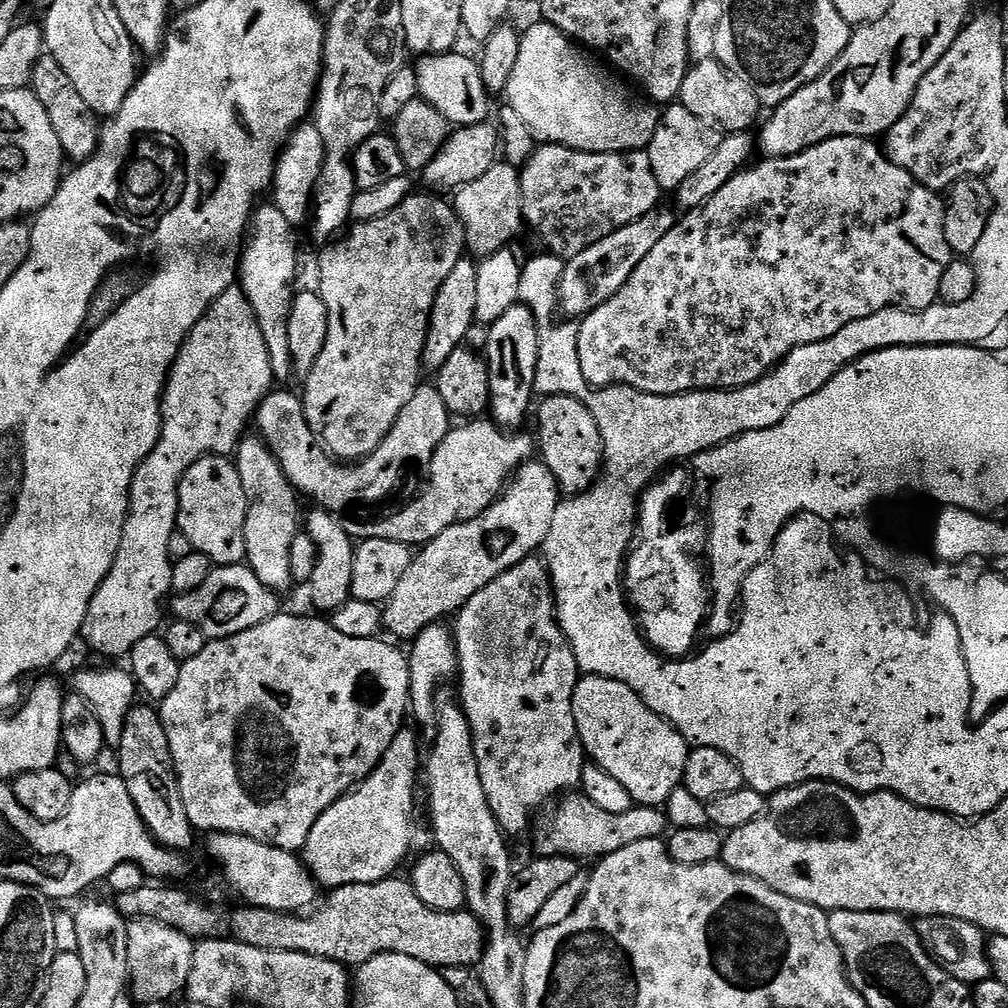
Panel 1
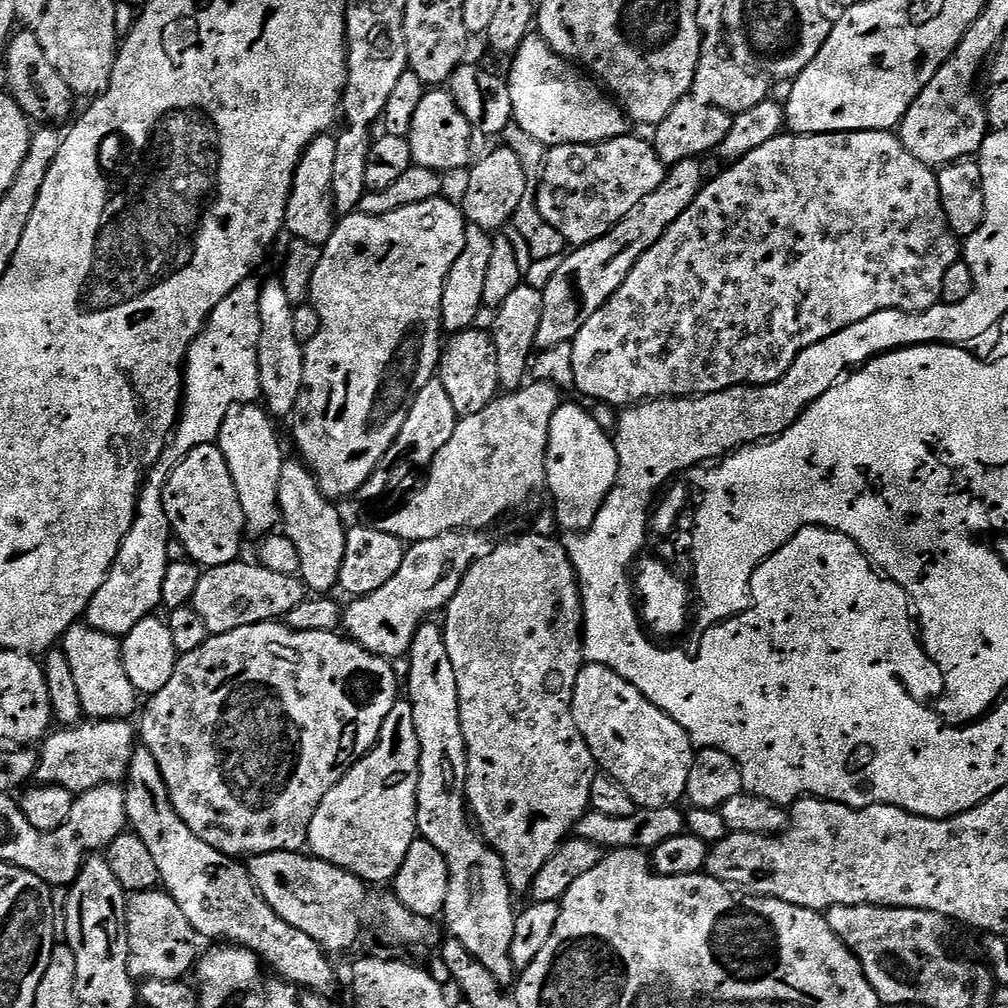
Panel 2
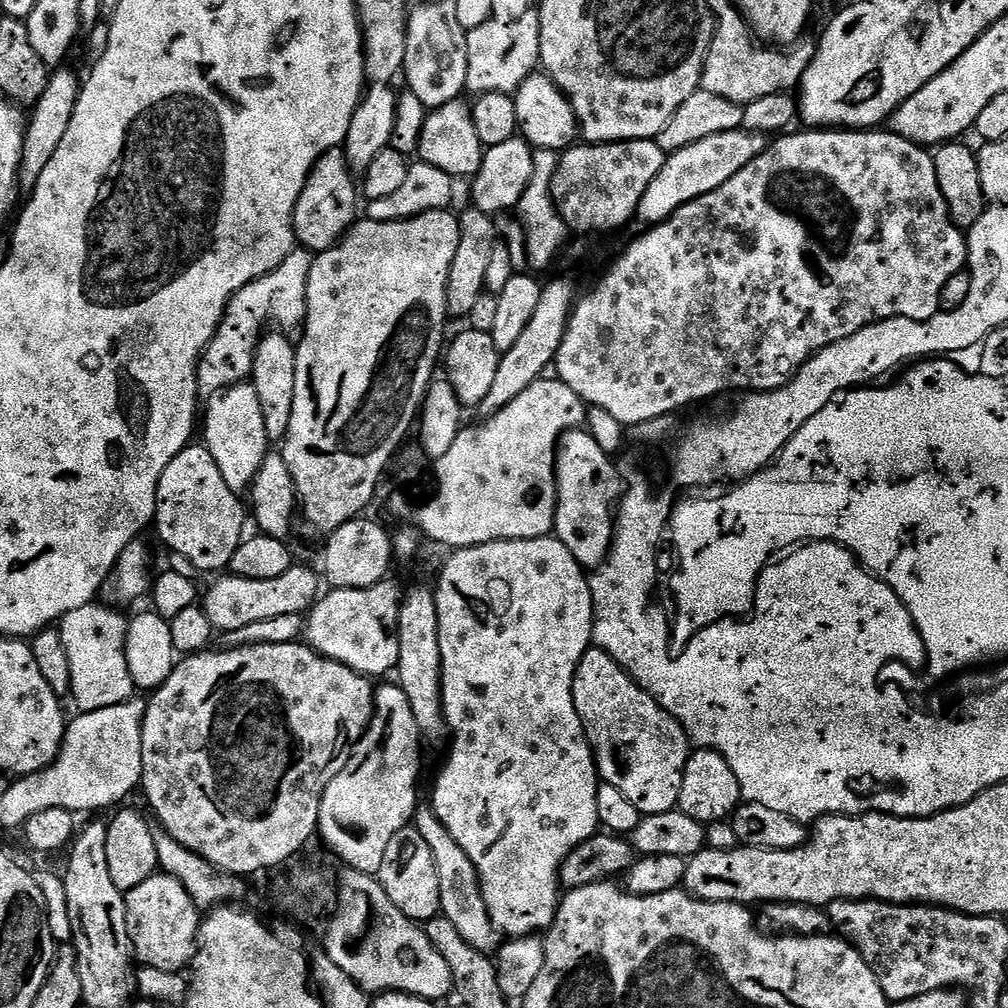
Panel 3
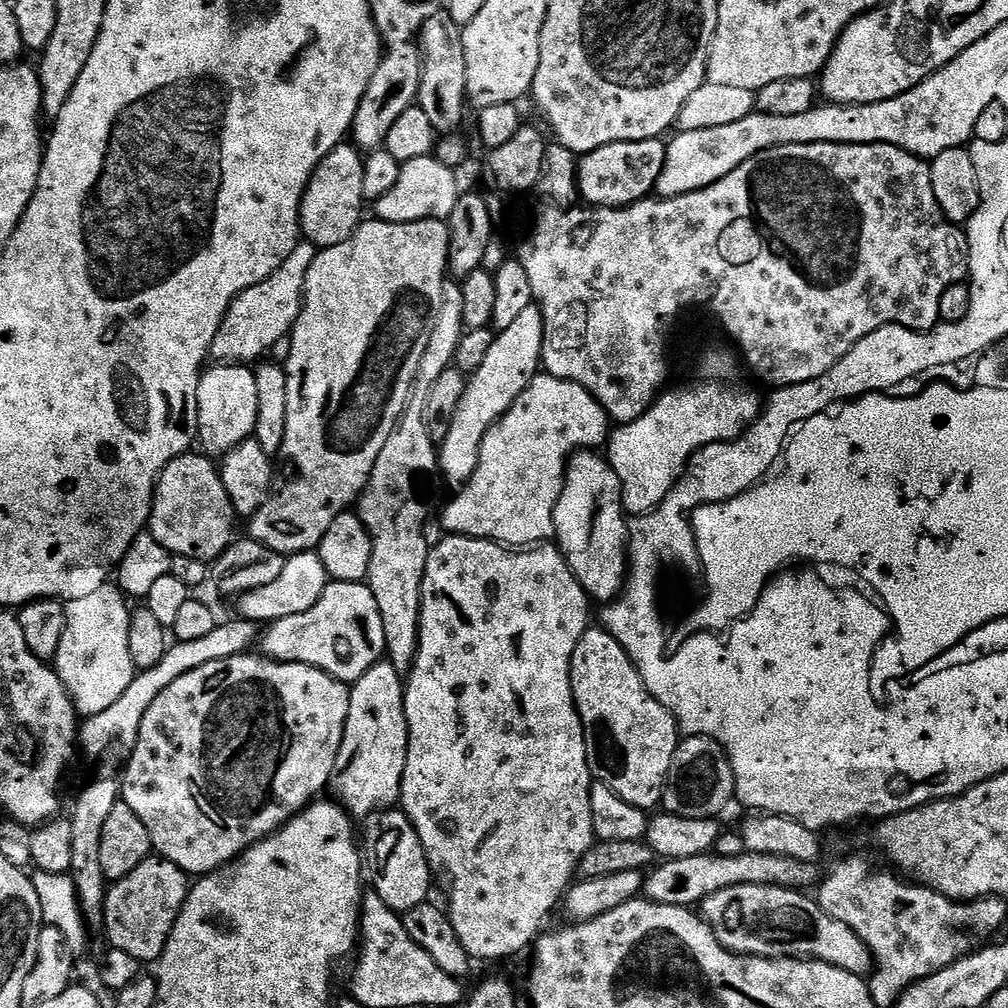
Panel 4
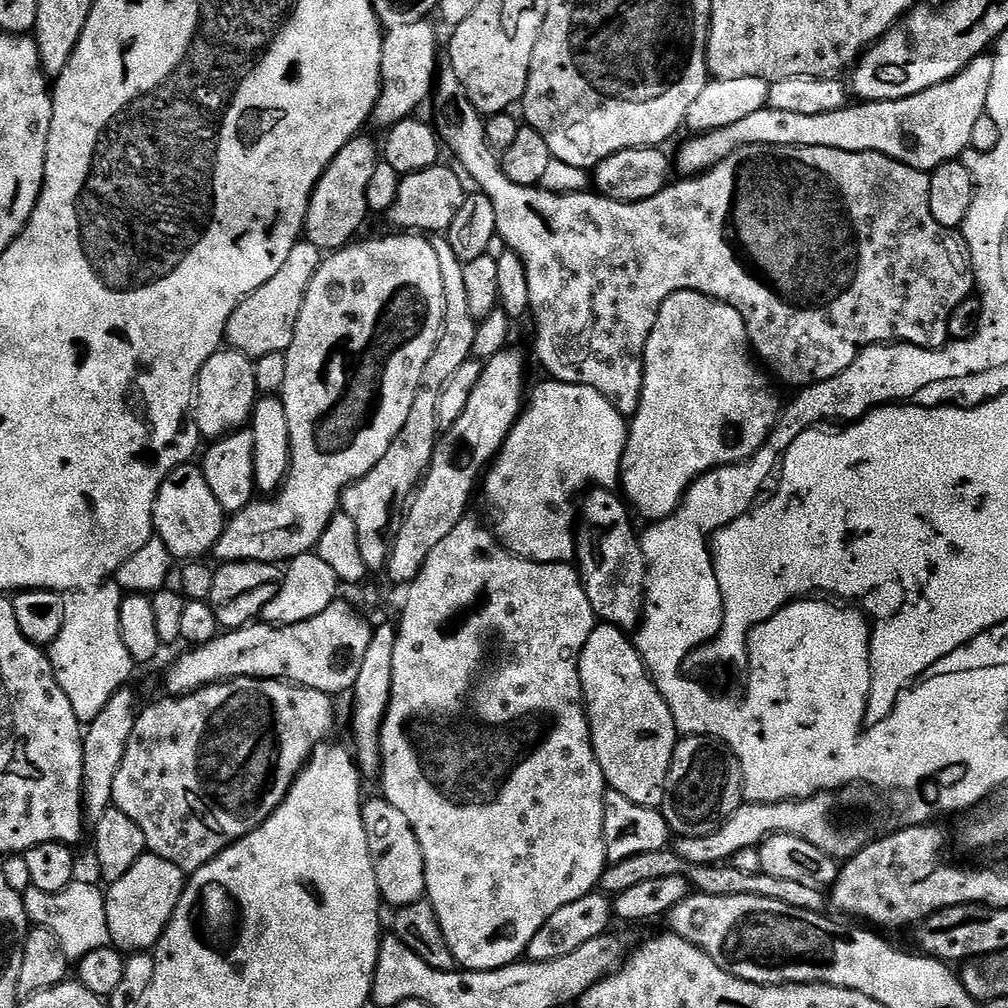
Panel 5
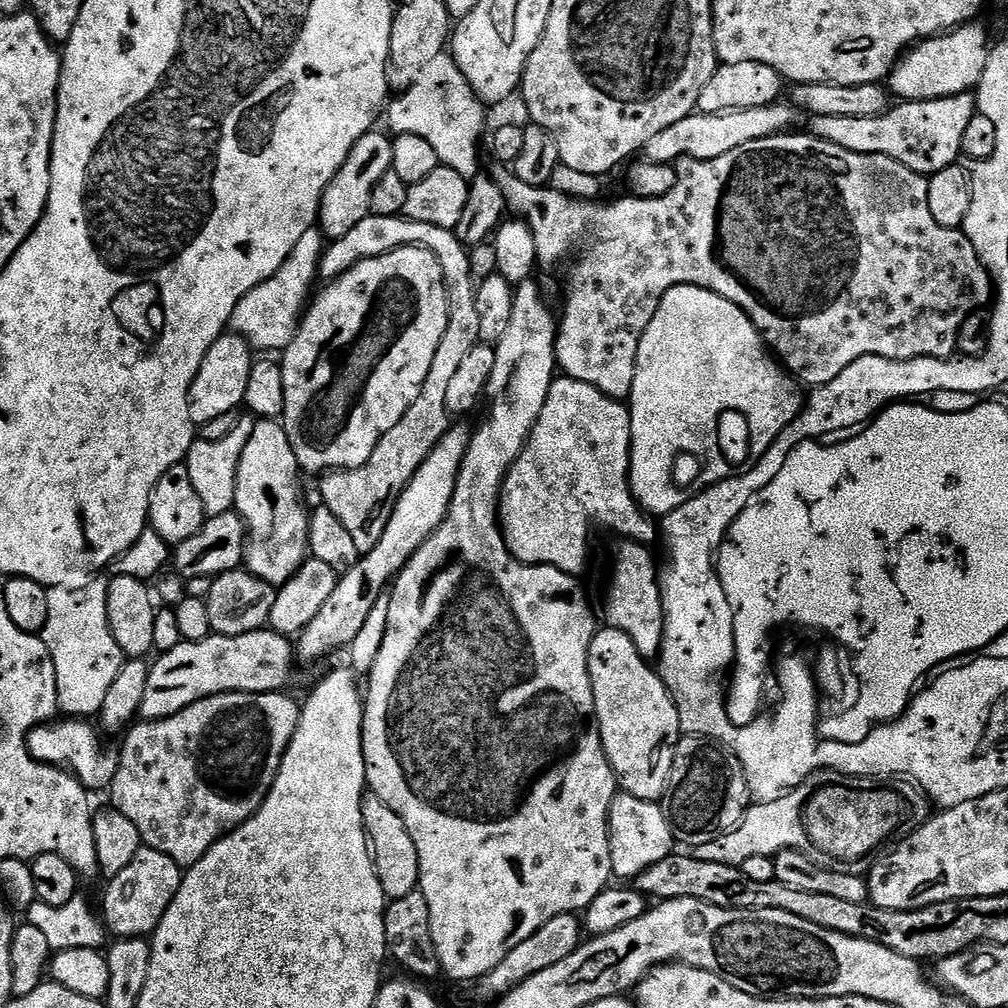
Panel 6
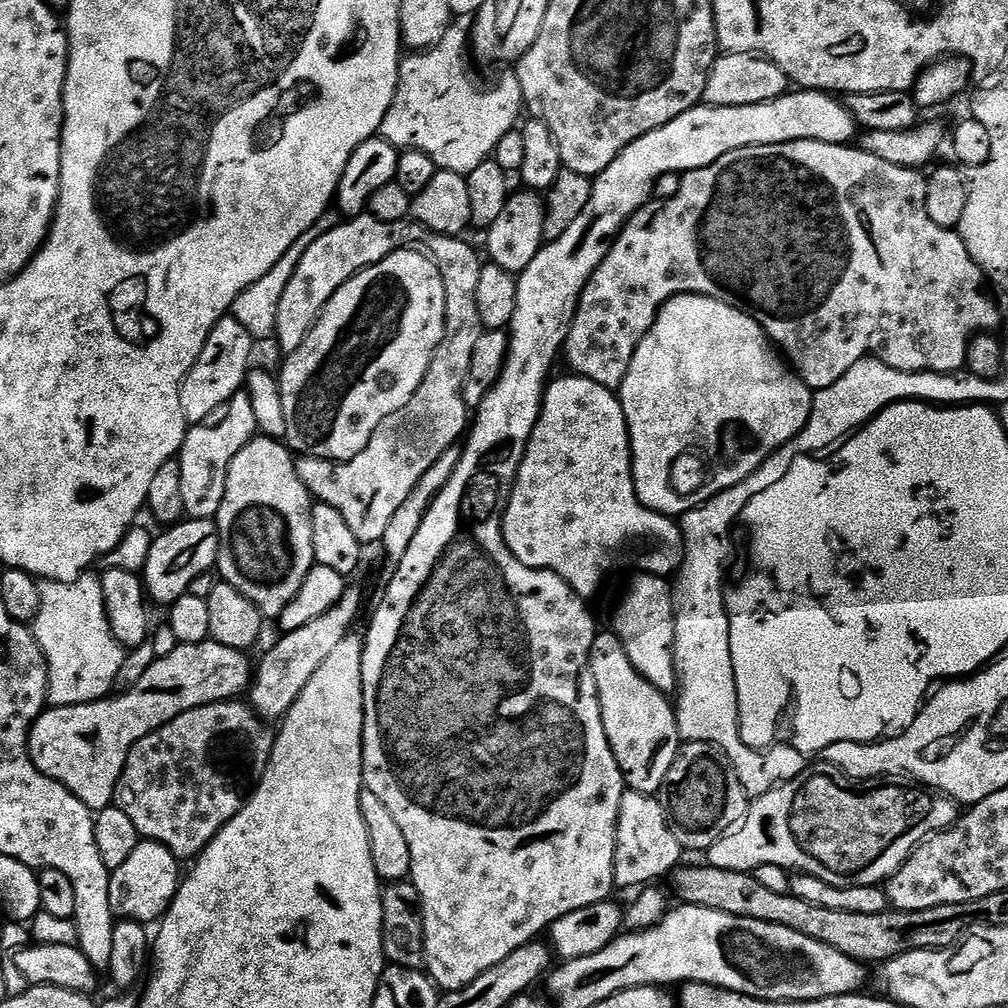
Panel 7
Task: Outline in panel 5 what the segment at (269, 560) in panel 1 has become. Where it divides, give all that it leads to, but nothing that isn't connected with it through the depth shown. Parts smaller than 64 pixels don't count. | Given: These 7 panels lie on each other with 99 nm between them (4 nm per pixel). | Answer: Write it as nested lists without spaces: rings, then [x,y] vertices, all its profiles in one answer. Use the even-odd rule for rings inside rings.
[[[221,350],[208,359],[206,366],[202,366],[194,393],[194,423],[201,437],[215,442],[251,421],[252,410],[258,399],[256,368],[252,364],[255,364],[253,357],[245,352]]]

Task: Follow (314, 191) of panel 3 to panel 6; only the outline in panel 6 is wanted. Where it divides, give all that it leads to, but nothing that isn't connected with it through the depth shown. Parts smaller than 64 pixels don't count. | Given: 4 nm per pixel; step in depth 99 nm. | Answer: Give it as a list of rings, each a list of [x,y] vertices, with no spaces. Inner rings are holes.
[[[373,130],[358,138],[358,142],[346,158],[344,167],[338,170],[330,186],[326,186],[320,203],[318,224],[329,241],[342,238],[342,234],[350,234],[350,230],[358,226],[362,218],[370,215],[372,211],[370,194],[374,194],[374,186],[378,186],[378,182],[382,182],[384,175],[390,171],[392,171],[392,145],[389,137],[384,137],[380,130]]]

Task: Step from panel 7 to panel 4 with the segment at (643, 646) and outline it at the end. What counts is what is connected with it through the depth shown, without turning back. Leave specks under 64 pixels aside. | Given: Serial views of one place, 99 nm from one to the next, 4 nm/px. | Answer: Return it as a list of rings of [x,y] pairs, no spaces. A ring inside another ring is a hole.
[[[585,450],[569,460],[564,489],[554,510],[554,526],[555,543],[589,597],[603,602],[617,599],[626,587],[630,567],[630,524],[624,511],[622,482],[603,455]]]

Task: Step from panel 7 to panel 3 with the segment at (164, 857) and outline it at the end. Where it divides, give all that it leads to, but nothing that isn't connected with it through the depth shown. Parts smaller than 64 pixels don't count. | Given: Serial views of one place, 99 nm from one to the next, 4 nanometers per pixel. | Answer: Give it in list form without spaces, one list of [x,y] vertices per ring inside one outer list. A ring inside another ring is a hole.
[[[157,874],[146,878],[146,882],[134,886],[124,893],[126,906],[126,930],[131,951],[143,966],[154,966],[154,970],[180,972],[189,963],[190,949],[202,919],[197,906],[180,882],[172,876]]]

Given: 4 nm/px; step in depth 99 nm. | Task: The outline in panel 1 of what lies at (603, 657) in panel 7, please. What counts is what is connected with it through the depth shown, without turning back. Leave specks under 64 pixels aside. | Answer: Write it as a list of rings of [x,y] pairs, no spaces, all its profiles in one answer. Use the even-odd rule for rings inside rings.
[[[581,675],[574,690],[572,709],[580,740],[584,743],[585,753],[590,757],[591,763],[613,776],[630,793],[633,805],[660,808],[668,801],[670,794],[683,785],[690,751],[688,741],[682,738],[682,734],[671,722],[661,718],[654,710],[650,710],[646,702],[642,702],[642,698],[638,698],[638,694],[630,690],[630,686],[614,682],[610,678]]]

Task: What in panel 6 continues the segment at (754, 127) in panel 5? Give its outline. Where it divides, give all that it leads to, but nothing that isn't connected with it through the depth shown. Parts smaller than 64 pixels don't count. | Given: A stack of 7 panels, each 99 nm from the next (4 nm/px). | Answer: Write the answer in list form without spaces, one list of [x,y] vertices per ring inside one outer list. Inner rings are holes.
[[[963,92],[957,96],[947,96],[941,100],[909,100],[889,107],[888,111],[874,118],[830,118],[829,116],[811,117],[811,135],[819,140],[829,140],[834,146],[842,146],[846,150],[854,150],[858,154],[882,154],[902,162],[910,170],[921,176],[933,176],[938,170],[946,170],[946,166],[957,163],[962,156],[962,134],[966,134],[966,126],[970,126],[970,118],[978,114],[978,105],[972,92]]]

